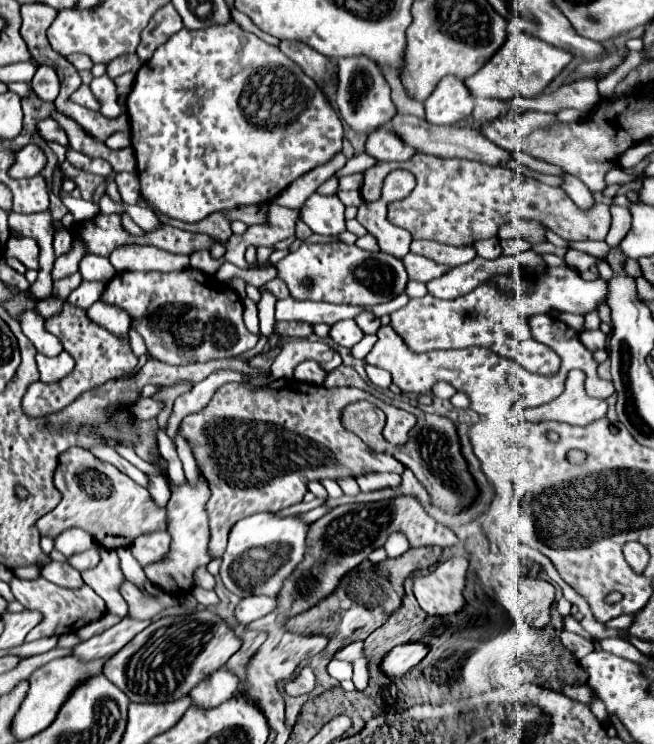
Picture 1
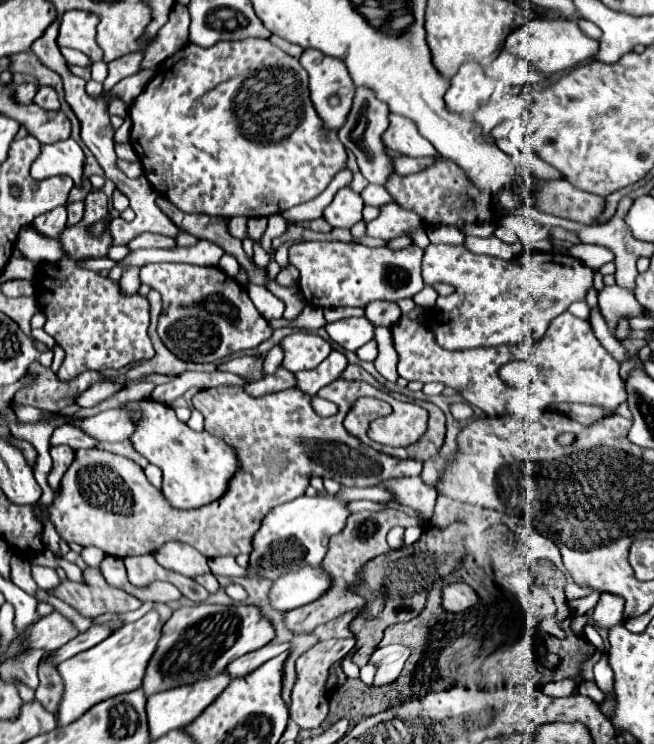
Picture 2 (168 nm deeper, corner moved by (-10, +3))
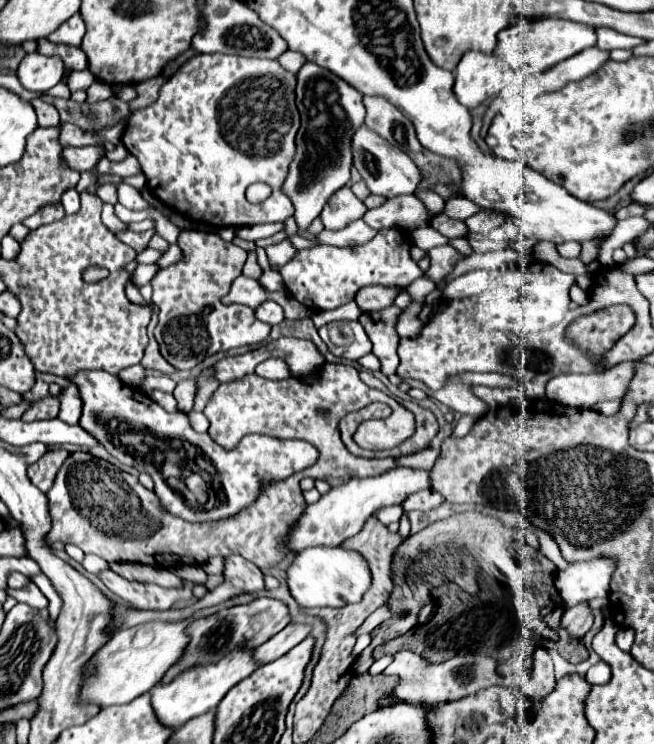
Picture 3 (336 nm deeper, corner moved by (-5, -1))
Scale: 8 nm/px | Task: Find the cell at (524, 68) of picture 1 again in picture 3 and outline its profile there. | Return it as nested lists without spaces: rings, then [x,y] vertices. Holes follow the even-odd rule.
[[[545,17],[545,19],[525,19],[519,21],[499,33],[499,43],[495,47],[495,53],[503,59],[507,59],[513,67],[521,61],[531,67],[533,73],[541,73],[545,69],[551,69],[559,61],[565,61],[573,55],[577,55],[581,49],[593,47],[597,41],[595,29],[583,23],[567,21],[567,19],[555,19],[555,17]]]

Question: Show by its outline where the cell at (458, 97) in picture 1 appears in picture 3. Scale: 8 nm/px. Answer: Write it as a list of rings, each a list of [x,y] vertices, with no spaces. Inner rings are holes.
[[[469,51],[461,57],[455,77],[457,101],[467,109],[481,105],[485,99],[497,95],[505,85],[511,83],[513,69],[503,65],[495,53]]]

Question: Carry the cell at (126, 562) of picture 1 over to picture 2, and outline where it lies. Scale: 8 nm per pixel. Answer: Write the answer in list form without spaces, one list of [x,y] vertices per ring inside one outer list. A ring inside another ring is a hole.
[[[148,611],[142,619],[122,625],[110,637],[106,637],[98,645],[90,647],[88,651],[82,651],[82,653],[58,663],[56,669],[64,683],[62,701],[60,701],[60,707],[56,713],[58,727],[76,721],[92,705],[96,705],[108,697],[138,689],[144,669],[148,665],[148,659],[152,657],[156,643],[160,639],[160,629],[162,629],[162,625],[160,625],[158,613]]]

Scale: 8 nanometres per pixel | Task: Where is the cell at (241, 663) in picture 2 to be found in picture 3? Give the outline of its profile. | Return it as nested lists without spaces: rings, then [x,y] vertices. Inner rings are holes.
[[[291,623],[277,635],[273,635],[267,643],[259,645],[255,649],[255,659],[261,663],[269,663],[281,655],[285,655],[289,649],[293,649],[297,643],[301,643],[311,633],[311,625],[305,623]]]

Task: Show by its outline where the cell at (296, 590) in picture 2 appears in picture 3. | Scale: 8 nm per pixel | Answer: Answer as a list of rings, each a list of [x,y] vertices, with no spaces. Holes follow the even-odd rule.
[[[309,547],[295,555],[295,561],[287,569],[287,583],[291,595],[301,607],[343,607],[347,603],[359,603],[363,593],[371,585],[371,573],[361,553],[335,547]]]

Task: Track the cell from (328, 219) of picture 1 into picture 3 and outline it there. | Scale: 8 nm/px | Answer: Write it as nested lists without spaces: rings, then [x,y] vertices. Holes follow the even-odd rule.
[[[343,187],[329,199],[329,205],[325,205],[325,209],[321,211],[321,221],[325,223],[325,229],[337,231],[349,225],[351,221],[361,219],[365,211],[365,203],[357,199],[349,187]]]

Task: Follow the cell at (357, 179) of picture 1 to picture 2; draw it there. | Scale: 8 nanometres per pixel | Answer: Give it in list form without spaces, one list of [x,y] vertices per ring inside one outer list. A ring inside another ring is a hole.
[[[356,89],[354,105],[348,113],[346,123],[340,129],[340,141],[344,143],[346,149],[356,153],[360,173],[368,179],[368,183],[376,183],[376,185],[384,185],[388,175],[392,173],[392,161],[384,153],[384,143],[382,143],[382,133],[390,125],[388,117],[390,117],[390,109],[386,109],[384,101],[378,101],[378,97],[370,93],[370,89]]]

